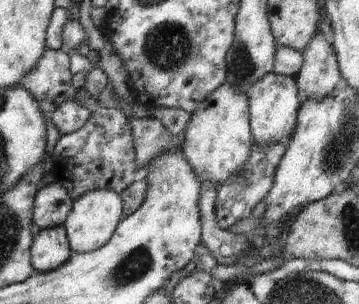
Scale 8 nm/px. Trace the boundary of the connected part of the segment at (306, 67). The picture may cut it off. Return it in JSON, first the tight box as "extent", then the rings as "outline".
{"extent":[295,30,342,100],"outline":[[[319,30],[302,51],[304,64],[295,80],[302,100],[324,100],[342,77],[335,52]]]}

